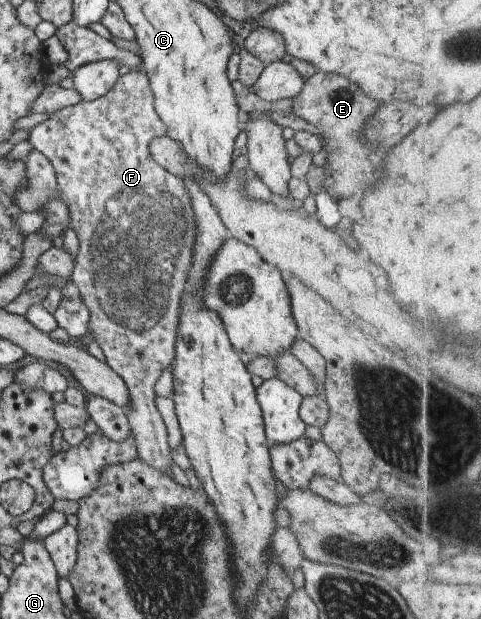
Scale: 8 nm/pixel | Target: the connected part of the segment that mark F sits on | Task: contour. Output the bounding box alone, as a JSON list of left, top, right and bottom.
[27,69,195,478]

